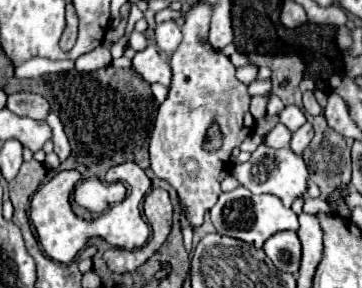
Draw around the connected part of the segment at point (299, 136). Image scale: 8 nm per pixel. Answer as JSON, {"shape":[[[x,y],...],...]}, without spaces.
{"shape":[[[305,122],[299,130],[293,132],[291,150],[293,150],[295,154],[301,154],[301,152],[307,148],[307,144],[311,142],[311,138],[313,138],[313,126],[311,126],[309,122]]]}

